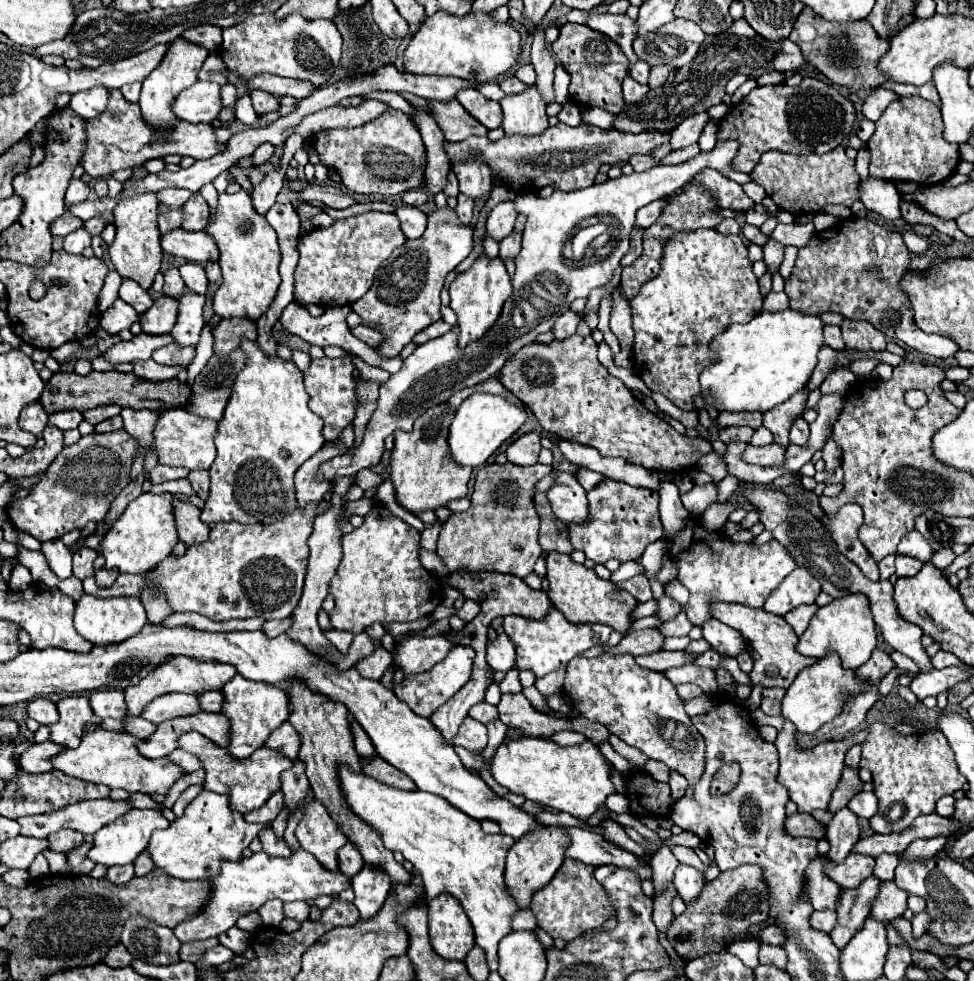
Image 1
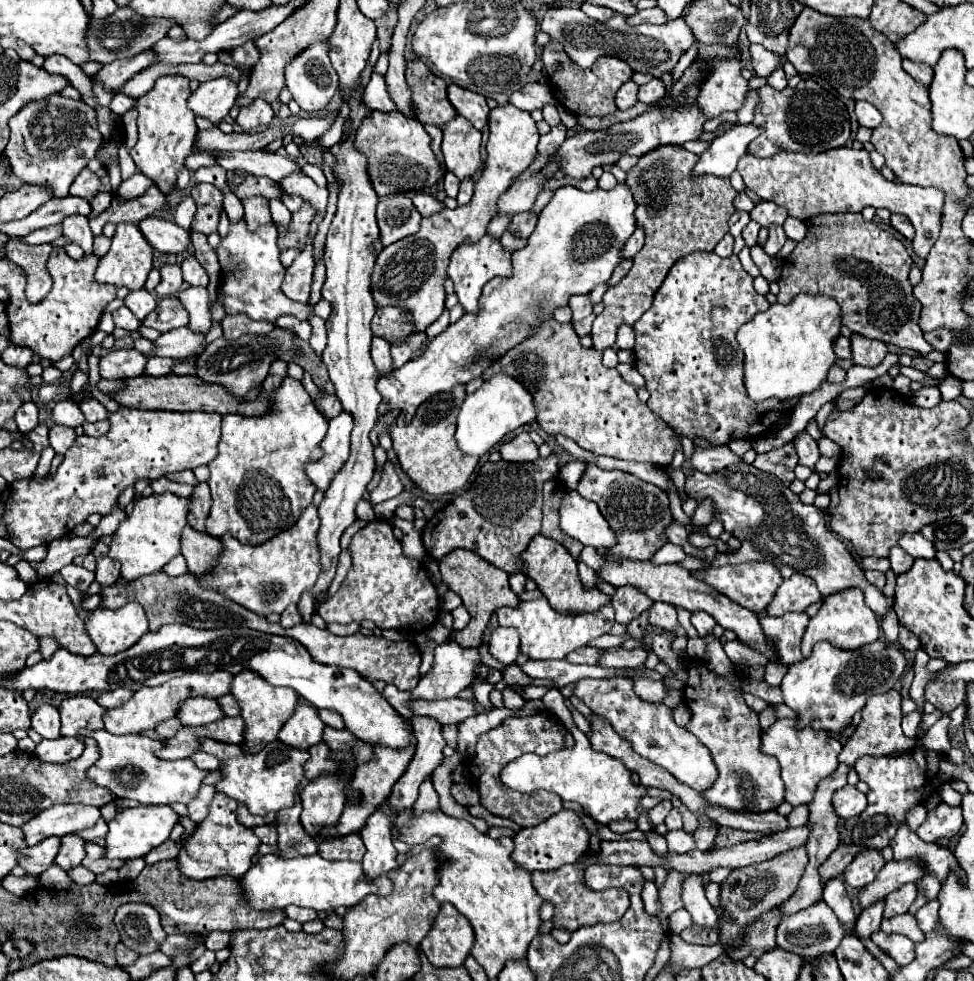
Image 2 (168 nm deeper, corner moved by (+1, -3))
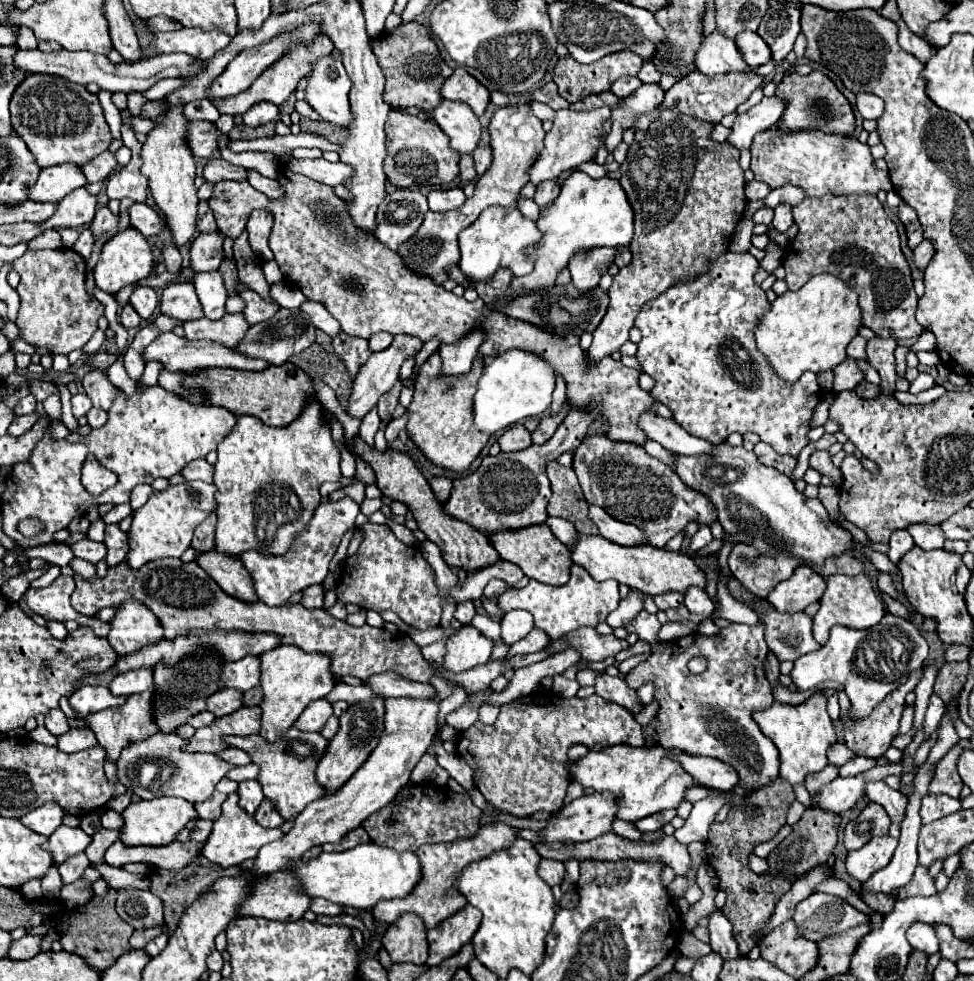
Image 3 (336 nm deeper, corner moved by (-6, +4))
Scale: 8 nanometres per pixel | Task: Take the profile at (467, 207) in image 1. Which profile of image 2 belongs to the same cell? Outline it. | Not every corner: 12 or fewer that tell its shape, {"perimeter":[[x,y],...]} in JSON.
{"perimeter":[[469,179],[461,181],[457,203],[461,207],[471,201],[473,185]]}

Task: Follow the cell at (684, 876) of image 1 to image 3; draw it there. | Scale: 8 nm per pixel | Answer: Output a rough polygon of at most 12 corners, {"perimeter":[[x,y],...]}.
{"perimeter":[[710,916],[710,946],[726,960],[740,956],[730,920]]}

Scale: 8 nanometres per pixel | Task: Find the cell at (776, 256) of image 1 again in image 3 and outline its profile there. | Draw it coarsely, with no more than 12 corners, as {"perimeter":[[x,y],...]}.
{"perimeter":[[776,206],[772,226],[786,232],[792,226],[792,206]]}

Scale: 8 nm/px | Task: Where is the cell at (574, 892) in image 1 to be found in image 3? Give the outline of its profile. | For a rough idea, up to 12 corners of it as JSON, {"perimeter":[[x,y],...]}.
{"perimeter":[[540,860],[538,876],[556,886],[564,878],[564,864]]}

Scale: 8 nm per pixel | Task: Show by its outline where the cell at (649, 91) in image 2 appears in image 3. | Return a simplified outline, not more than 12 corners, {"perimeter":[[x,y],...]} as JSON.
{"perimeter":[[642,84],[614,106],[608,154],[620,144],[618,132],[636,126],[642,114],[662,104],[658,84]]}

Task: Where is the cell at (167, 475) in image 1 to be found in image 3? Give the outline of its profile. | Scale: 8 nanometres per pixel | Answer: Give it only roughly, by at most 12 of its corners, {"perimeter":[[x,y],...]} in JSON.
{"perimeter":[[194,460],[182,470],[186,480],[212,482],[214,466]]}

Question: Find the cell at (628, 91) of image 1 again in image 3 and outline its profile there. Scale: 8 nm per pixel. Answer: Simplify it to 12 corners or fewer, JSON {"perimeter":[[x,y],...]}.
{"perimeter":[[636,76],[618,78],[610,92],[630,96],[642,82]]}

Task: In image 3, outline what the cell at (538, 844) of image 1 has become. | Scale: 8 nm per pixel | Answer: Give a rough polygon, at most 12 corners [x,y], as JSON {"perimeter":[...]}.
{"perimeter":[[584,794],[556,812],[546,842],[612,832],[614,794]]}

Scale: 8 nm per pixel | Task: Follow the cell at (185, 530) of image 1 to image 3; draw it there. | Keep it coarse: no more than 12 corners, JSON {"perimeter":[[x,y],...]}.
{"perimeter":[[202,554],[196,562],[226,594],[258,602],[240,558]]}

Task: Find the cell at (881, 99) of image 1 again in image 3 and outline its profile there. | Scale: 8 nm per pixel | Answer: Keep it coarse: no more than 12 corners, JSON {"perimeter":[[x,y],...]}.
{"perimeter":[[858,94],[856,108],[862,118],[880,118],[884,112],[882,98]]}

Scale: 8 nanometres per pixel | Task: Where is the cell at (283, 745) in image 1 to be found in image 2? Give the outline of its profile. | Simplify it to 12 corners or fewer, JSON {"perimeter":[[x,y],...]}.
{"perimeter":[[301,703],[281,727],[285,745],[305,751],[321,741],[325,723]]}

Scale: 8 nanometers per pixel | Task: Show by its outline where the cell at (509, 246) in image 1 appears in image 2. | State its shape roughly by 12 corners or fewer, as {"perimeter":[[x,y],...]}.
{"perimeter":[[519,213],[509,231],[521,239],[533,233],[537,215]]}

